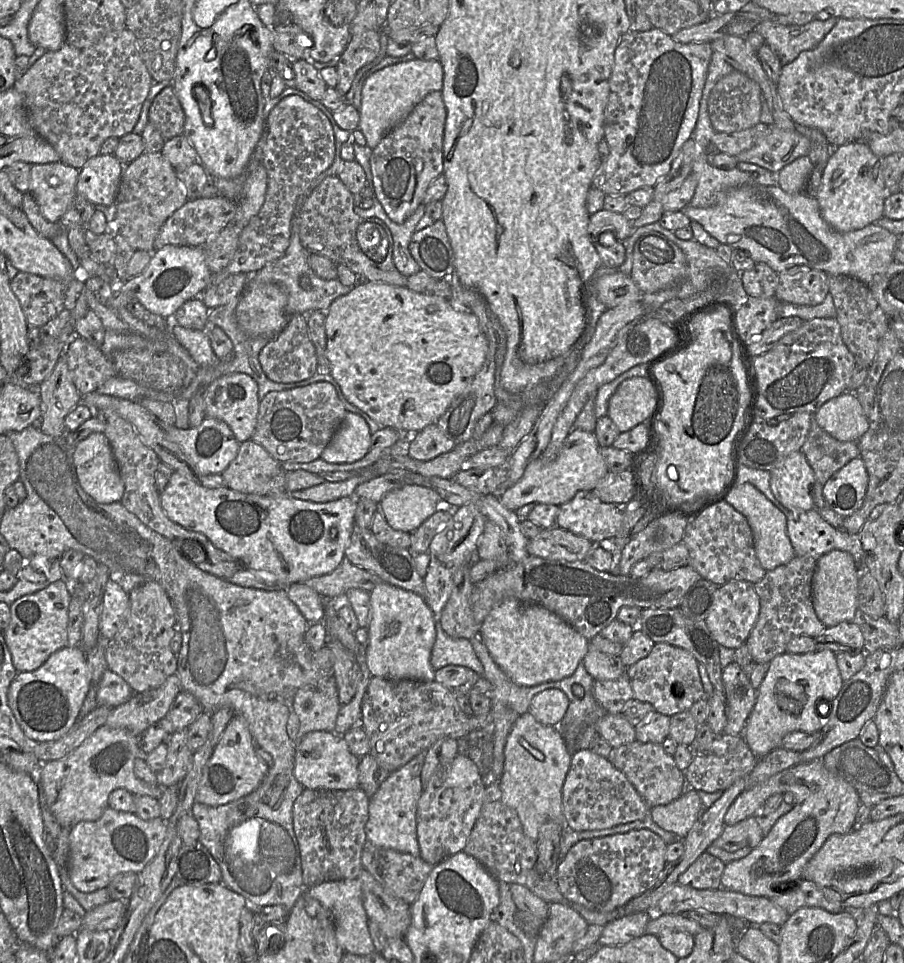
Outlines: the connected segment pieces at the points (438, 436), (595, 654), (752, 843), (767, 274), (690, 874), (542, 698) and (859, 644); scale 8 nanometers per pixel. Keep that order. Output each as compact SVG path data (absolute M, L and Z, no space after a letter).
M429 424L416 432L411 440L409 456L427 461L450 451L454 446L454 442L442 433L437 424Z
M591 645L582 663L595 680L615 680L626 673L619 655L609 655L595 650Z
M753 816L734 824L724 825L721 834L710 844L729 852L741 848L755 848L760 842L762 831Z
M757 262L752 269L741 272L741 281L748 296L774 297L778 285L778 273L767 264Z
M705 851L679 875L677 882L695 889L719 889L724 865L719 858Z
M548 688L531 699L529 712L543 724L558 726L568 705L568 697L563 691L557 688Z
M851 622L827 627L815 638L815 651L830 650L843 653L861 653L864 644L860 628Z

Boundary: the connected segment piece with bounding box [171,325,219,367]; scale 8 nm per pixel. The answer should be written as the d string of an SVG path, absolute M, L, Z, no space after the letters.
M177 325L173 326L171 334L189 352L199 367L214 364L219 360L210 345L208 331L193 331Z

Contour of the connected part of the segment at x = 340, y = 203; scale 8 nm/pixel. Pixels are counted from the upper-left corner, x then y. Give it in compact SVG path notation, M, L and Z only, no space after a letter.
M339 176L326 177L310 194L302 206L300 215L300 240L310 253L328 257L335 264L343 264L361 279L375 283L406 286L407 277L400 273L392 257L393 240L388 227L378 218L363 218L354 213L353 194L342 183Z

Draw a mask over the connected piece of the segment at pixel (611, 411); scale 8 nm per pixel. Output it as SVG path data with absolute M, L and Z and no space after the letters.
M650 376L633 377L624 380L609 399L607 416L619 432L626 432L640 423L644 425L652 416L657 405L657 390Z

